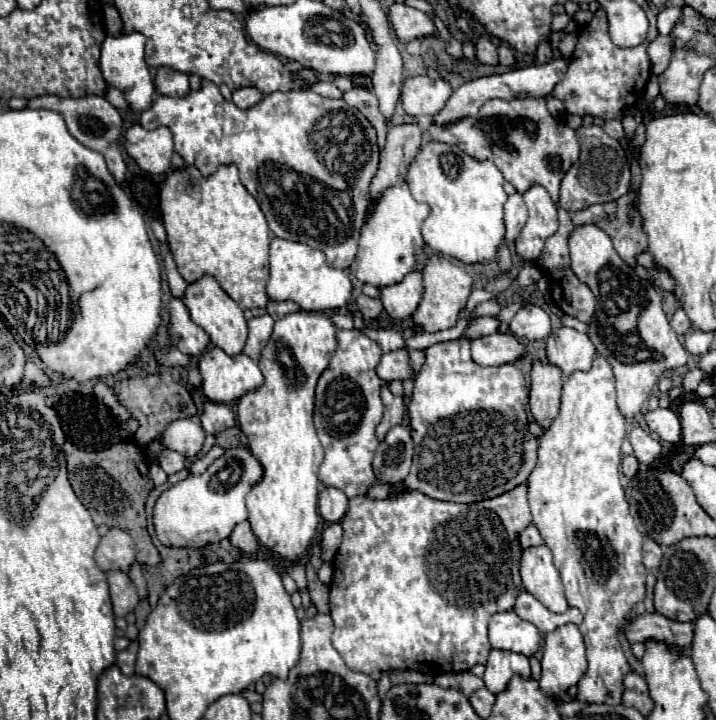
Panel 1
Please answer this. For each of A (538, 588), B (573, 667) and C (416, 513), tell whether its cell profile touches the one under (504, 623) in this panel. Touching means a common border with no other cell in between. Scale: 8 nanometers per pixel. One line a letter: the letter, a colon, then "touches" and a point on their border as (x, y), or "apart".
A: apart
B: touches (541, 644)
C: touches (489, 624)

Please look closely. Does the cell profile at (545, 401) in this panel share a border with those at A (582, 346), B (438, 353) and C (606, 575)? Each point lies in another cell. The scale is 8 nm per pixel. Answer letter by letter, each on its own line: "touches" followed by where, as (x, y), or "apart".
A: touches (557, 367)
B: touches (528, 400)
C: touches (559, 406)

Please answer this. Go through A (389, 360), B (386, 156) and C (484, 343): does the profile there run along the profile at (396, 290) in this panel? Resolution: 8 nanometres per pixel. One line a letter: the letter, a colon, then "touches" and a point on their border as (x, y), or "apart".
A: apart
B: apart
C: apart

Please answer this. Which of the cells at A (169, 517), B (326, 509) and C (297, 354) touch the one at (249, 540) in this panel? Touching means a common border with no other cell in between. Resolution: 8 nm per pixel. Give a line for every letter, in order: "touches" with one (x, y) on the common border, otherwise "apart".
A: touches (235, 526)
B: apart
C: touches (254, 535)

